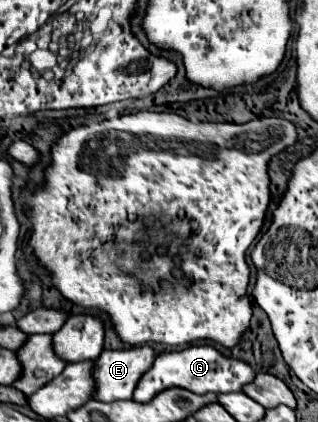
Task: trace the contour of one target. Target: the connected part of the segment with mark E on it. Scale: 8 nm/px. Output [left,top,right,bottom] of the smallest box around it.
[95,344,155,402]

